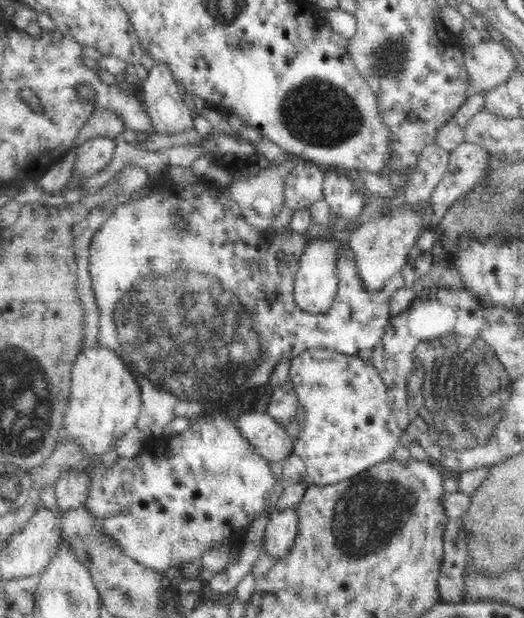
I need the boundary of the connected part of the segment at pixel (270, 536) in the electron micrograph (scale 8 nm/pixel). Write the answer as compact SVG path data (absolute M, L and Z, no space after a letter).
M295 507L282 511L275 510L268 519L264 531L264 552L268 556L282 557L296 540L298 515Z

